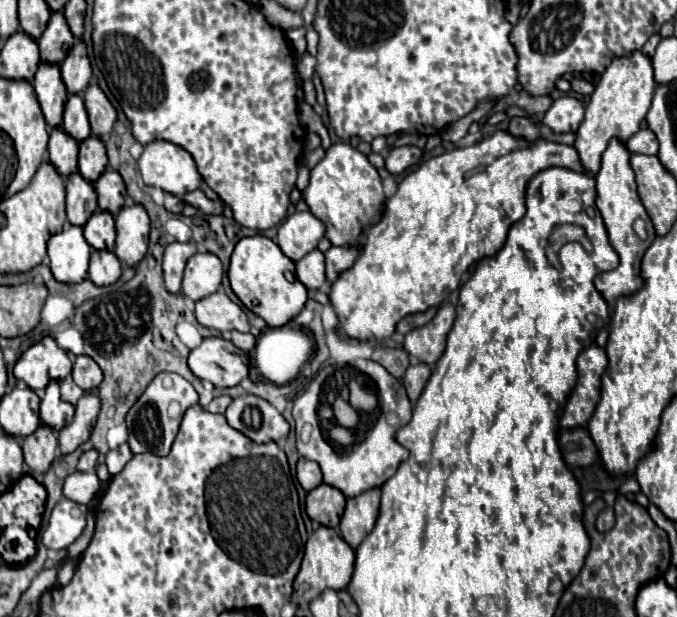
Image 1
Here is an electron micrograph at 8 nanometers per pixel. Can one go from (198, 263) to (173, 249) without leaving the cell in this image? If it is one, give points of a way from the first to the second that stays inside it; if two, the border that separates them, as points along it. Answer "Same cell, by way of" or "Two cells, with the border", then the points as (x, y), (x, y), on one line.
Two cells, with the border (182, 293), (182, 275), (185, 271), (187, 260), (189, 260), (189, 258), (191, 258), (193, 254), (197, 253)

